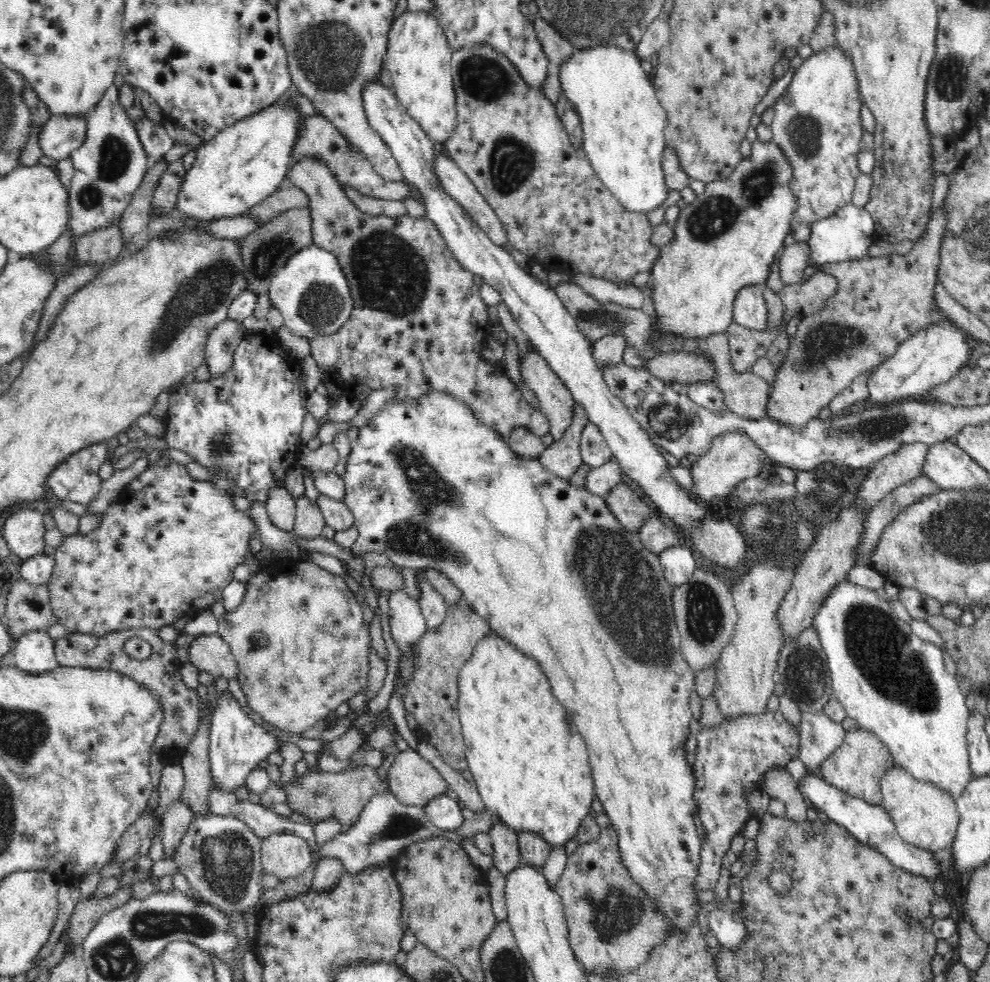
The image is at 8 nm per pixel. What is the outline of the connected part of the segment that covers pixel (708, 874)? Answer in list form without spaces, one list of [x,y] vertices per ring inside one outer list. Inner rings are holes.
[[[764,708],[762,712],[738,712],[726,716],[718,726],[704,726],[690,717],[688,735],[696,740],[691,767],[693,812],[698,814],[699,851],[695,873],[689,880],[689,890],[713,890],[718,884],[722,862],[729,854],[734,836],[742,832],[746,822],[755,817],[750,805],[754,792],[765,792],[764,782],[770,772],[788,772],[788,764],[800,755],[799,727],[782,712]]]

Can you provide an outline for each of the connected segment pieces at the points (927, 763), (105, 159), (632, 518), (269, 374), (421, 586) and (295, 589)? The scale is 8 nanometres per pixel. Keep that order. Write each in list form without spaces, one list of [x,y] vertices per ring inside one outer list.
[[[846,582],[840,584],[833,596],[824,602],[813,622],[818,626],[828,655],[833,694],[842,703],[845,714],[880,737],[895,758],[896,765],[912,778],[929,782],[958,800],[974,773],[966,733],[969,711],[956,677],[946,668],[941,647],[912,631],[910,623],[900,619],[890,602],[880,599],[875,591],[846,585]]]
[[[110,85],[103,98],[96,104],[96,108],[90,111],[90,124],[88,124],[88,140],[82,144],[76,152],[72,152],[73,174],[70,180],[69,209],[70,216],[67,222],[67,230],[70,232],[71,244],[78,242],[80,238],[98,232],[98,230],[108,230],[117,224],[124,209],[132,202],[134,193],[138,185],[142,182],[147,172],[149,163],[147,154],[141,147],[136,136],[131,120],[127,117],[125,109],[118,101],[118,87]]]
[[[624,482],[605,495],[611,512],[628,532],[639,533],[656,515],[650,506],[630,490]]]
[[[250,335],[242,337],[242,340],[234,348],[234,352],[229,367],[219,375],[211,376],[208,380],[196,380],[192,382],[178,382],[174,385],[174,390],[169,397],[169,408],[165,432],[163,435],[166,446],[184,452],[192,461],[198,462],[210,474],[210,480],[206,480],[208,485],[222,491],[226,498],[243,498],[248,502],[250,508],[254,504],[266,504],[270,498],[270,492],[275,489],[285,489],[285,481],[288,474],[300,465],[298,460],[299,448],[303,445],[301,432],[303,420],[307,413],[307,390],[304,384],[304,376],[300,369],[299,361],[291,353],[284,349],[275,339],[268,338],[265,335]]]
[[[417,569],[414,580],[418,586],[418,606],[426,619],[427,628],[433,629],[444,620],[449,604],[431,584],[426,569]]]
[[[298,560],[292,567],[284,566],[284,568],[275,571],[258,570],[256,573],[252,572],[250,578],[244,583],[244,594],[242,594],[239,603],[233,609],[226,609],[221,616],[218,616],[217,621],[218,630],[216,634],[231,648],[232,654],[236,657],[238,665],[240,665],[240,678],[238,678],[238,681],[249,706],[252,710],[261,714],[265,720],[281,730],[302,733],[304,730],[315,726],[324,713],[336,709],[342,701],[352,698],[360,688],[366,688],[367,686],[370,635],[368,635],[368,629],[362,624],[362,611],[358,601],[356,601],[354,592],[348,588],[338,574],[335,575],[317,566],[306,564],[301,560]]]

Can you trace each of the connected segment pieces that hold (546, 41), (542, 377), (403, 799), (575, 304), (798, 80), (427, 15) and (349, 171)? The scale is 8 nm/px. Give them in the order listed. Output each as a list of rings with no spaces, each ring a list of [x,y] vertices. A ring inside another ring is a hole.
[[[537,19],[532,22],[536,34],[536,39],[542,47],[543,55],[546,57],[547,63],[552,66],[562,66],[566,64],[574,52],[573,45],[558,35],[550,23]]]
[[[536,351],[526,358],[526,362],[521,362],[521,372],[536,395],[553,440],[558,440],[574,424],[577,402]]]
[[[400,751],[388,770],[390,793],[402,804],[424,808],[430,800],[448,794],[450,783],[418,751]]]
[[[571,279],[567,282],[564,282],[564,280],[556,282],[551,290],[558,297],[562,306],[567,310],[567,314],[574,319],[575,327],[578,328],[586,339],[597,341],[607,334],[622,329],[622,331],[626,333],[628,344],[635,346],[644,359],[648,360],[651,356],[654,356],[654,354],[649,354],[651,350],[647,350],[647,348],[643,346],[643,338],[645,337],[645,332],[649,325],[649,322],[647,322],[648,313],[644,310],[632,310],[631,308],[623,307],[622,305],[611,302],[596,302],[587,294],[584,294],[578,286],[572,283]]]
[[[835,42],[813,52],[804,60],[797,60],[792,82],[776,98],[773,106],[774,118],[770,125],[773,143],[782,151],[791,172],[785,184],[793,198],[790,215],[799,223],[812,227],[812,224],[830,218],[839,208],[852,201],[856,180],[862,172],[858,160],[864,142],[860,112],[865,105],[850,51]]]
[[[404,10],[390,23],[384,66],[390,72],[392,92],[408,115],[439,144],[451,133],[455,123],[456,100],[450,70],[452,55],[453,50],[436,15],[426,10]]]
[[[319,115],[301,116],[297,120],[297,129],[295,137],[291,142],[289,152],[289,164],[286,174],[279,182],[277,189],[288,188],[293,182],[290,180],[290,172],[294,168],[294,164],[302,162],[302,160],[315,160],[321,162],[331,174],[331,178],[338,182],[339,186],[346,190],[355,190],[364,196],[373,196],[384,198],[384,200],[404,198],[412,192],[402,183],[402,181],[386,180],[382,178],[372,166],[372,163],[362,154],[356,151],[347,140],[344,140],[333,126],[326,119]]]

